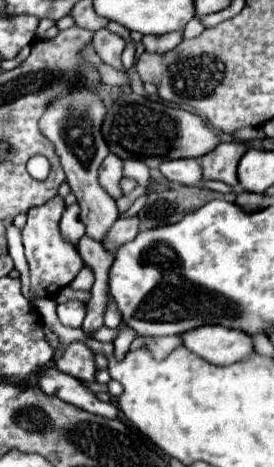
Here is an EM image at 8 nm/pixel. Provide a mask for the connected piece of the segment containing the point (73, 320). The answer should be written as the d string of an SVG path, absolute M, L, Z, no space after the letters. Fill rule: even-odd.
M65 301L57 305L59 321L67 327L81 327L85 317L85 303L83 301Z

